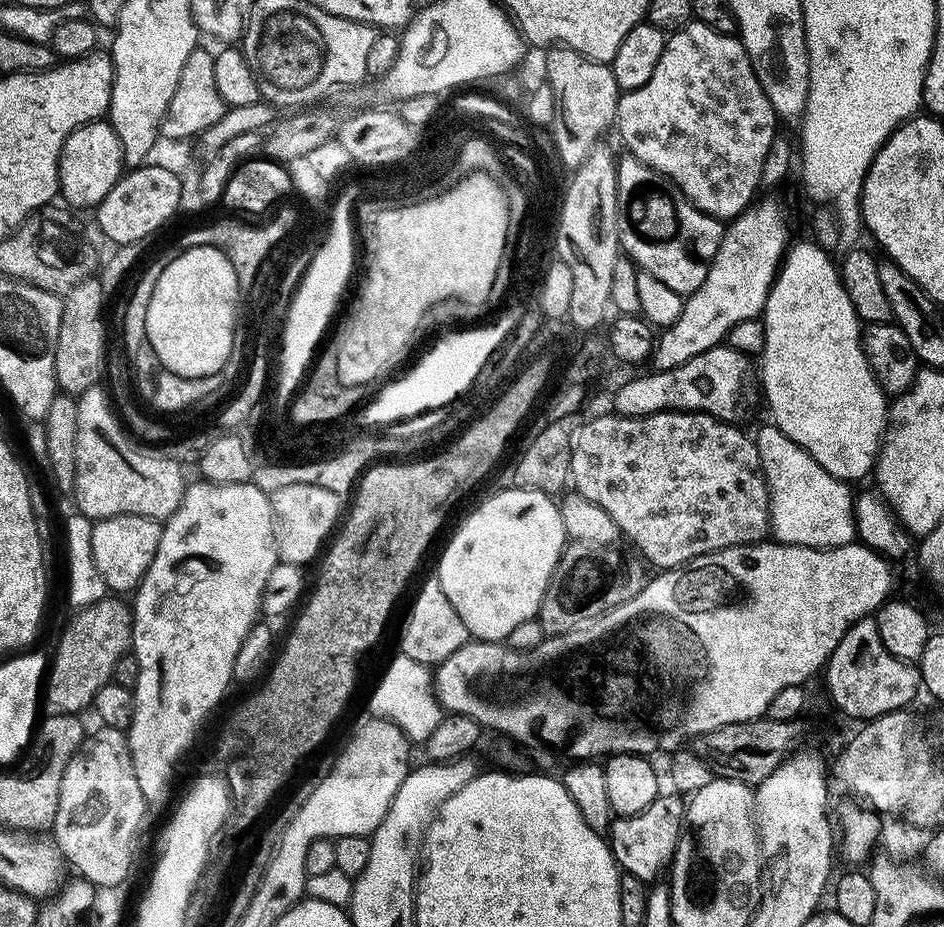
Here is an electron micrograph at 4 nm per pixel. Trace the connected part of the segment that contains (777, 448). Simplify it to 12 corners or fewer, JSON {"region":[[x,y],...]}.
{"region":[[771,422],[754,432],[781,544],[853,543],[854,492]]}

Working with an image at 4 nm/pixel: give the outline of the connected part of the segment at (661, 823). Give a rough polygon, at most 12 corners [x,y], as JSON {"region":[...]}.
{"region":[[657,796],[613,819],[610,847],[621,873],[645,882],[671,865],[685,801]]}

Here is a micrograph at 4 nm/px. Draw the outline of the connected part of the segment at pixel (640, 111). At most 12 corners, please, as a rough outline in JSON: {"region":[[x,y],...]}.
{"region":[[693,22],[621,91],[631,155],[721,222],[777,114],[735,35]]}

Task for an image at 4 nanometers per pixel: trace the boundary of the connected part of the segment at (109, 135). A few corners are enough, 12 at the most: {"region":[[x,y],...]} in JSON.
{"region":[[107,119],[60,151],[59,195],[95,209],[125,168]]}

